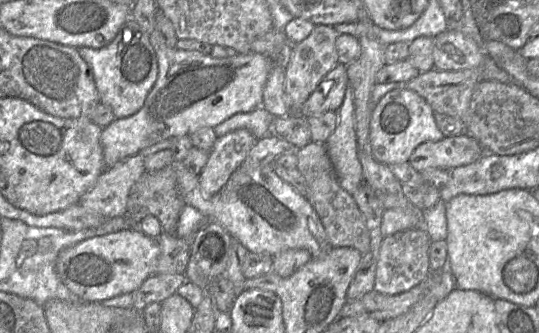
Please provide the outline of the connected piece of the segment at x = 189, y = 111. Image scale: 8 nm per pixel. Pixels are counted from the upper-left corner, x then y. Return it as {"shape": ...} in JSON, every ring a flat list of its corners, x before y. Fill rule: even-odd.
{"shape":[[160,44,156,49,158,62,157,80,148,93,141,109,135,114,115,119,104,127,101,133,101,145,106,168,160,141,184,135,191,135,202,127,214,128,237,113,250,112,262,105,263,89,274,65,270,56,249,52,228,58,214,58,197,51,185,51,169,48]]}

